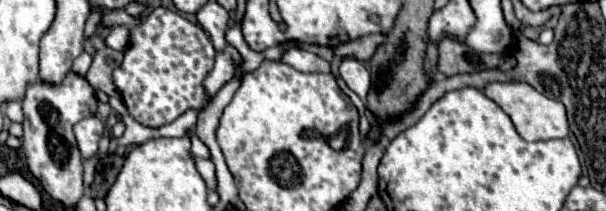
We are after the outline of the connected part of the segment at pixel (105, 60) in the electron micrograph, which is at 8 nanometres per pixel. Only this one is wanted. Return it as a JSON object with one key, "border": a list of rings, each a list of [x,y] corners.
{"border":[[[102,47],[102,49],[96,51],[92,67],[86,73],[86,79],[94,89],[102,89],[110,97],[110,101],[118,99],[120,103],[122,103],[122,95],[118,93],[118,89],[116,89],[116,85],[112,81],[112,73],[114,73],[116,67],[120,67],[122,59],[124,59],[122,51],[114,51],[110,47]]]}

